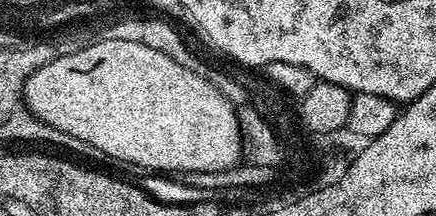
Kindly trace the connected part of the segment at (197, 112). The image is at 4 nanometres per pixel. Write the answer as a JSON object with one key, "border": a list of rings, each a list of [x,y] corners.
{"border":[[[102,40],[96,44],[88,44],[68,56],[60,56],[49,63],[42,63],[30,78],[24,83],[23,101],[36,114],[41,123],[50,125],[53,132],[65,131],[72,139],[81,139],[89,143],[96,151],[117,159],[120,163],[133,163],[136,167],[145,167],[148,173],[176,173],[174,171],[224,171],[235,168],[242,159],[241,119],[237,108],[232,102],[212,84],[206,77],[198,77],[198,73],[190,73],[186,65],[182,65],[179,58],[158,53],[150,45],[138,45],[138,41],[110,41]]]}

